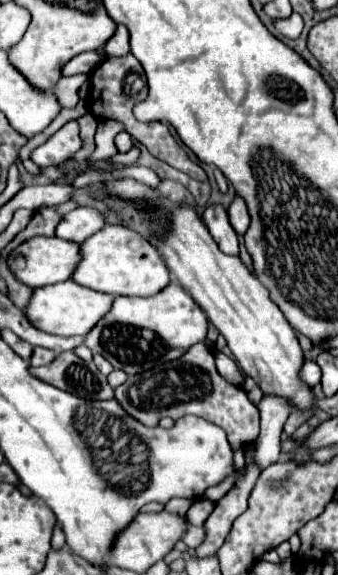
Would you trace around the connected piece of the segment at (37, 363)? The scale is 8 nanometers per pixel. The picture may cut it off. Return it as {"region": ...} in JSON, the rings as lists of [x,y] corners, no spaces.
{"region":[[[35,347],[29,363],[31,363],[33,367],[41,367],[41,365],[49,365],[53,359],[55,359],[55,353],[53,353],[53,351],[49,351],[49,349],[45,349],[45,347]]]}

